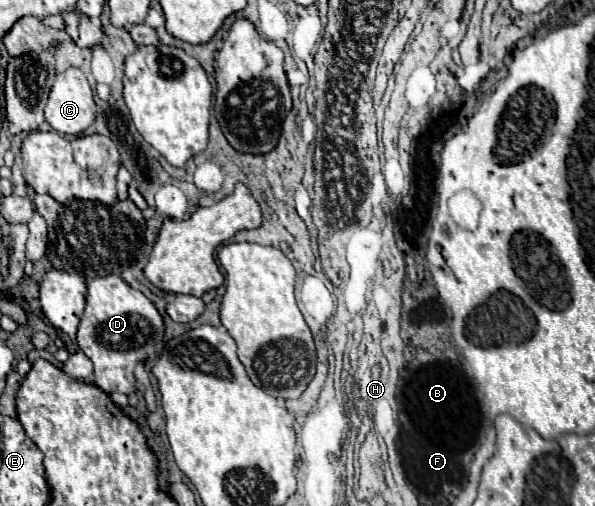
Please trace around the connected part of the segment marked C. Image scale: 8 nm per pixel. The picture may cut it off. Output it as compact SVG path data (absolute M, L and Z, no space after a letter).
M76 67L56 75L46 109L50 127L64 135L80 135L96 119L96 103L84 73Z

